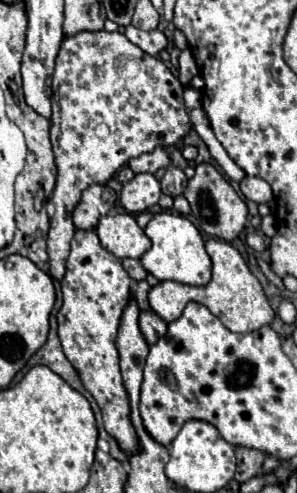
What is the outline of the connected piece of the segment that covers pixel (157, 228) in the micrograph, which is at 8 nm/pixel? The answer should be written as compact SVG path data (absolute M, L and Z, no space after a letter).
M160 212L148 222L146 236L152 242L152 248L140 258L140 262L152 276L158 280L174 280L190 286L204 286L210 282L212 260L204 248L198 228L188 218L176 212Z

